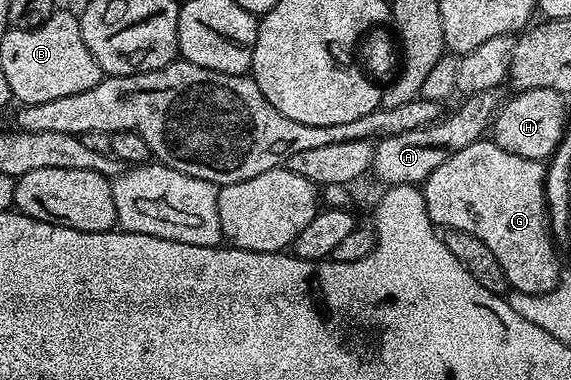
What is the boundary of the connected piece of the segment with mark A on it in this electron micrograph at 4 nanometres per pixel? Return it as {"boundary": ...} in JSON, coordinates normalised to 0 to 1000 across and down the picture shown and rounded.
{"boundary":[[[846,242],[835,253],[818,255],[813,276],[793,305],[779,303],[760,326],[750,326],[732,342],[715,342],[711,353],[690,353],[664,366],[655,384],[655,416],[650,450],[667,474],[667,487],[688,484],[741,487],[744,468],[760,458],[781,416],[802,405],[802,395],[816,395],[832,368],[842,366],[856,345],[869,313],[870,292],[879,271],[869,242]]]}

